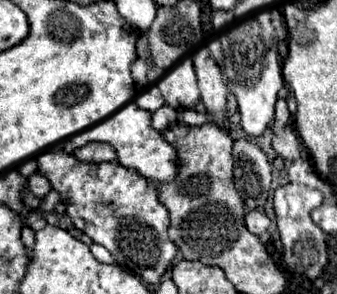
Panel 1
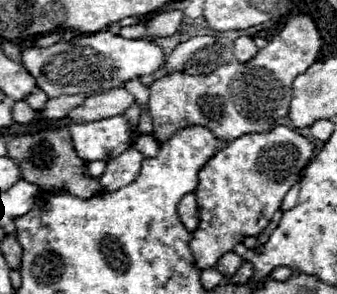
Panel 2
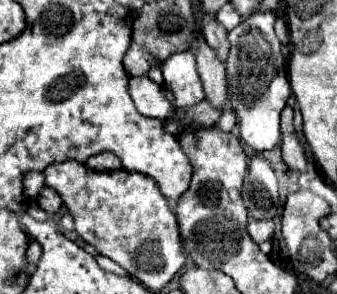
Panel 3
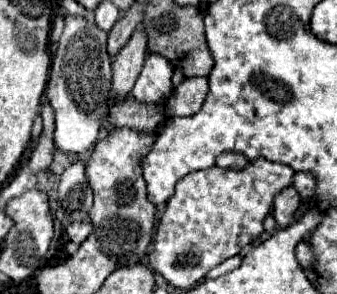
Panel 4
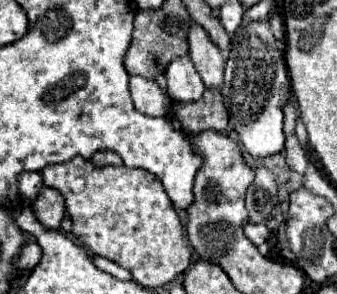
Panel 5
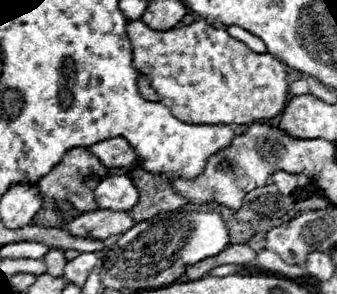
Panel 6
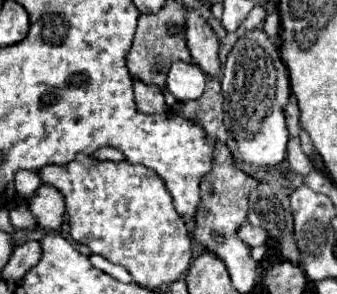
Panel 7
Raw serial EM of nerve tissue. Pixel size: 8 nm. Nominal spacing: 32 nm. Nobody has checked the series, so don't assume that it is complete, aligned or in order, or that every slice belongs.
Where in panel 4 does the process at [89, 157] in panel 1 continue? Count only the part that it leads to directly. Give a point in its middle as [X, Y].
[232, 161]

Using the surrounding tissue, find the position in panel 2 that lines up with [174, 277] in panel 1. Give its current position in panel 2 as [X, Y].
[308, 124]

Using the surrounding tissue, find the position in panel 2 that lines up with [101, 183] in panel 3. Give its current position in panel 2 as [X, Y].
[209, 212]

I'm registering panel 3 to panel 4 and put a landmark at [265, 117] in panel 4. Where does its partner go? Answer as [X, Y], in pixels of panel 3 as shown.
[71, 117]

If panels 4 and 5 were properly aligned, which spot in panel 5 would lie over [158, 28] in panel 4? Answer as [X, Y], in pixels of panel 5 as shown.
[178, 28]

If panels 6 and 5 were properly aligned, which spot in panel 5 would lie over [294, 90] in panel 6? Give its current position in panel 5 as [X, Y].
[178, 285]

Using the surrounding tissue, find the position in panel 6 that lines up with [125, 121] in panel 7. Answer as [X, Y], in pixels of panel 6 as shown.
[124, 121]

